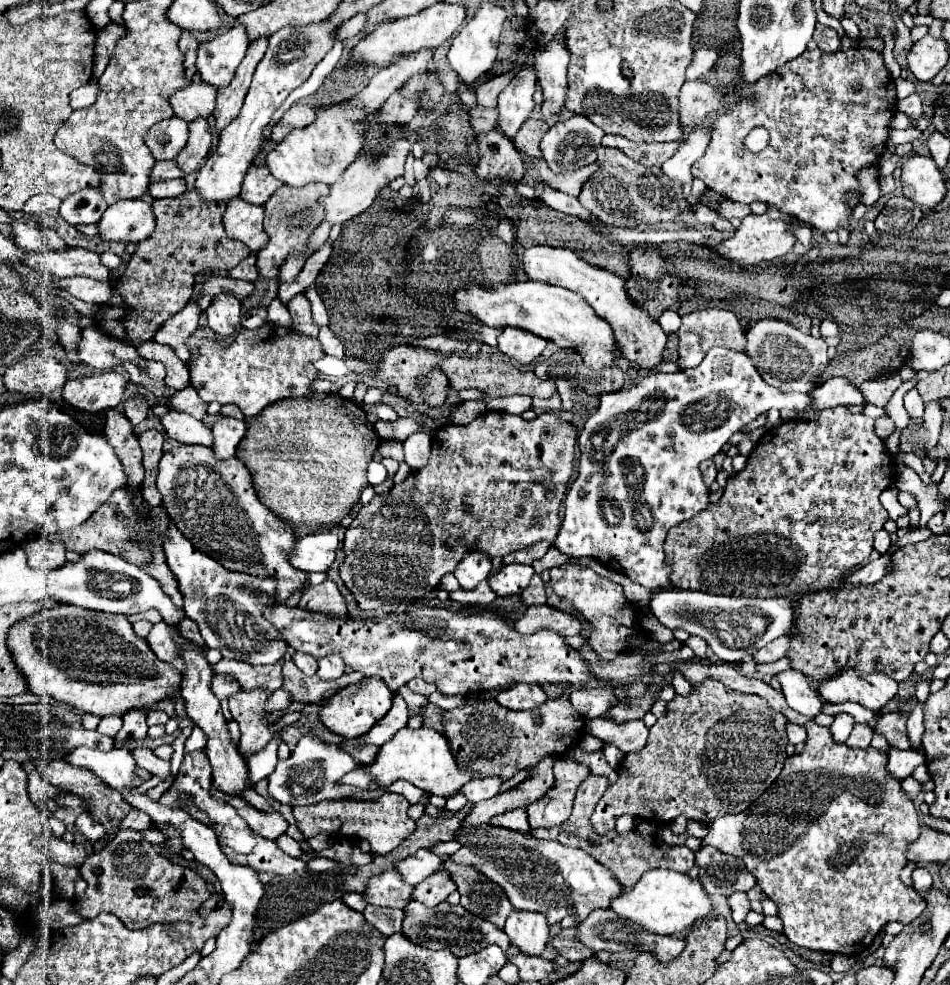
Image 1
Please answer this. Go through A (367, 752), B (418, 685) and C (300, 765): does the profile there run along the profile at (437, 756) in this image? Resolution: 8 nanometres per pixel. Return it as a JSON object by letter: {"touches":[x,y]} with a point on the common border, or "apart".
{"A":{"touches":[373,759]},"B":"apart","C":{"touches":[346,784]}}

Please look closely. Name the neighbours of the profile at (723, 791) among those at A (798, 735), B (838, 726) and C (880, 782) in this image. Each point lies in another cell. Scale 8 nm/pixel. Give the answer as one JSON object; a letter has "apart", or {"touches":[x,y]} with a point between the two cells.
{"A":{"touches":[786,732]},"B":"apart","C":{"touches":[757,797]}}

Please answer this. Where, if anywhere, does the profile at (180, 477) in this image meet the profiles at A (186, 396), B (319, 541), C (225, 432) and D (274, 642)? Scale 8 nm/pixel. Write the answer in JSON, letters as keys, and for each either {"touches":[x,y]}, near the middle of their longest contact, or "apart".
{"A":"apart","B":{"touches":[290,560]},"C":{"touches":[217,457]},"D":{"touches":[222,564]}}

